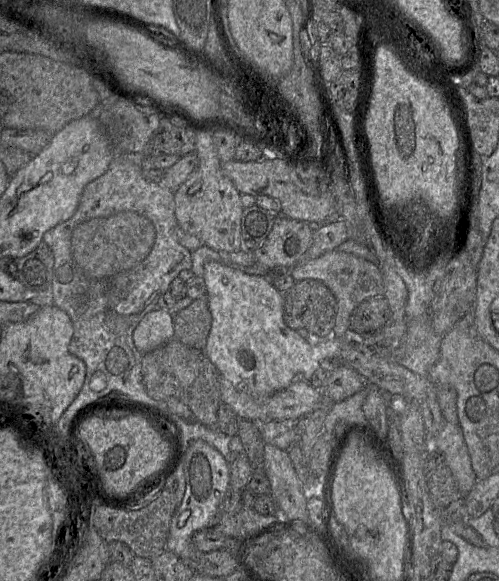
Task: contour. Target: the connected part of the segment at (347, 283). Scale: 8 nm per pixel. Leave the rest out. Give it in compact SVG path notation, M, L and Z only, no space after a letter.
M336 249L307 262L299 262L289 270L289 273L295 281L319 280L332 291L337 301L333 337L341 337L346 333L351 334L349 319L357 305L365 299L384 296L382 274L376 264Z

